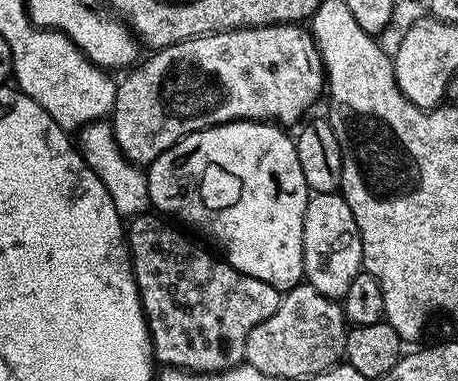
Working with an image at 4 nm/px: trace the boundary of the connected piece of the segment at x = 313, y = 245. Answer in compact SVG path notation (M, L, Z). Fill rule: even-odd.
M313 194L306 205L304 232L302 233L304 254L304 279L327 299L343 300L350 281L362 269L362 241L358 233L358 221L350 213L350 205L343 194Z

